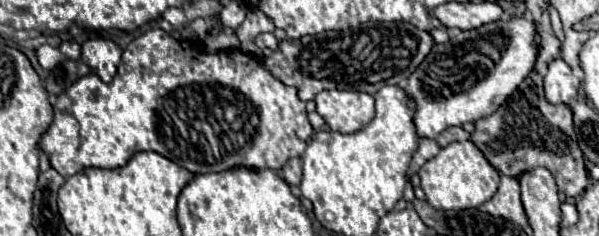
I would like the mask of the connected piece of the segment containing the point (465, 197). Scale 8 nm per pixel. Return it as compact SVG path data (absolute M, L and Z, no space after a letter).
M452 142L444 148L440 148L438 156L430 158L420 168L420 186L426 194L426 200L436 210L468 210L478 208L486 200L494 196L498 190L500 174L488 164L488 160L482 156L482 152L470 142Z

